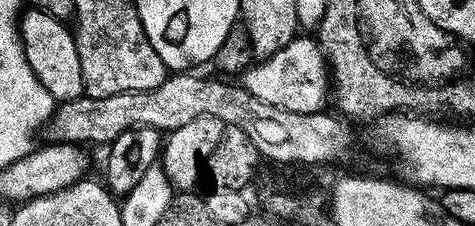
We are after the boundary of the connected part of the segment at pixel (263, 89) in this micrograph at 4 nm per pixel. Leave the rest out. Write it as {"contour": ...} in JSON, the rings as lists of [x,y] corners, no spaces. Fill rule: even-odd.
{"contour":[[[307,34],[296,35],[281,50],[252,63],[242,73],[241,86],[249,94],[269,102],[269,106],[281,106],[281,110],[293,110],[297,114],[322,112],[329,104],[329,65],[318,41]]]}

